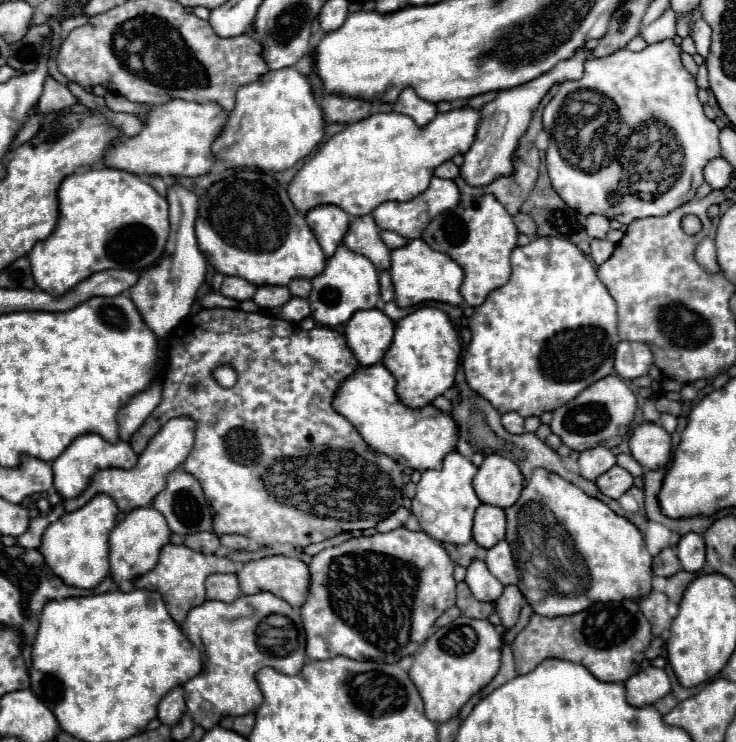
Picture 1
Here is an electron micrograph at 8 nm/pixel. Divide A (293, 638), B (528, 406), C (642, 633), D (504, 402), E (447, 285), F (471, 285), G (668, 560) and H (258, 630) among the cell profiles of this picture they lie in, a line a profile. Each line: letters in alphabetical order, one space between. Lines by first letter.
A H
B D
C
E
F
G

